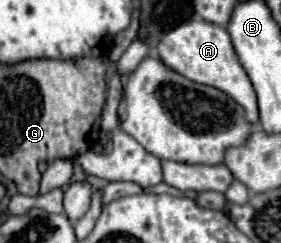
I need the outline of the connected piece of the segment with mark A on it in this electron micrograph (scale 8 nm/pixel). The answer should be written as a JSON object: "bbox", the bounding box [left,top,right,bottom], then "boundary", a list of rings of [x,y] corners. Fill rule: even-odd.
{"bbox":[157,20,259,124],"boundary":[[[189,20],[173,28],[157,46],[159,58],[175,72],[187,76],[189,80],[195,80],[197,84],[213,86],[217,90],[223,90],[227,96],[231,96],[239,106],[245,108],[245,118],[249,124],[259,122],[259,108],[257,108],[257,96],[253,90],[253,84],[249,82],[247,72],[243,72],[243,66],[239,64],[235,50],[231,48],[231,38],[227,36],[225,26],[217,26],[205,20]]]}

